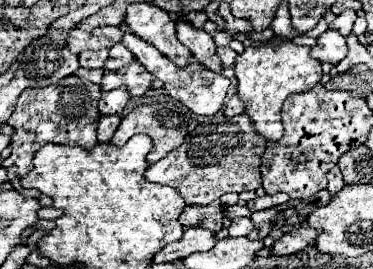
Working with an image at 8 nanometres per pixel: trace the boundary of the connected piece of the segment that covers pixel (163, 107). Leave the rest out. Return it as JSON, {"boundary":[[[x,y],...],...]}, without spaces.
{"boundary":[[[157,102],[157,104],[147,104],[147,106],[137,106],[135,110],[131,110],[127,116],[123,116],[115,136],[113,136],[113,144],[115,146],[123,146],[131,136],[135,134],[147,134],[153,140],[153,150],[147,156],[149,164],[155,164],[157,160],[165,158],[171,150],[175,150],[179,144],[183,144],[185,136],[187,136],[187,124],[189,118],[193,118],[193,112],[187,110],[183,104],[179,102]]]}

